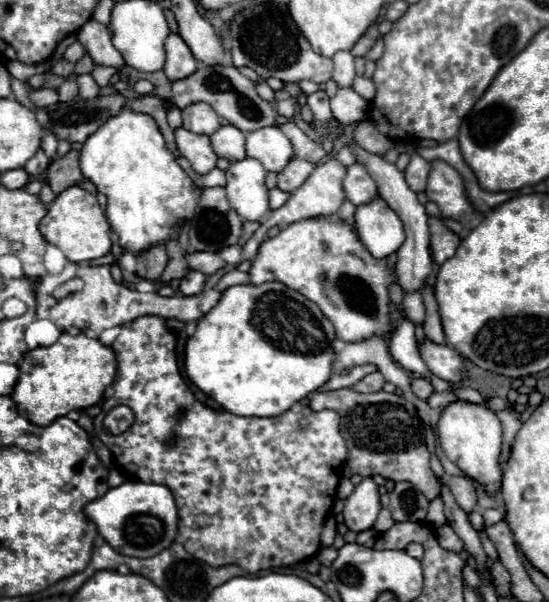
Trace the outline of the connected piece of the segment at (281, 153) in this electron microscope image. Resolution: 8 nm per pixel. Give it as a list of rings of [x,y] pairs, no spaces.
[[[277,126],[259,128],[247,134],[247,156],[259,160],[267,172],[277,174],[293,158],[293,146]]]

